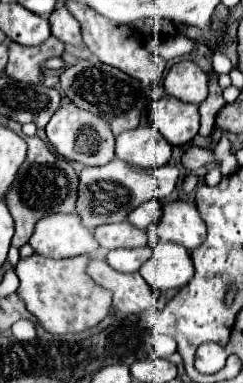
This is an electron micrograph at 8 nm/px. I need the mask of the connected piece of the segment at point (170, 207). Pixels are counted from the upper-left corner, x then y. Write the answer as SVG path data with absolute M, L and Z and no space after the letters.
M167 201L163 205L161 221L149 231L149 245L159 241L175 241L185 245L185 249L195 249L205 239L205 223L191 201Z

